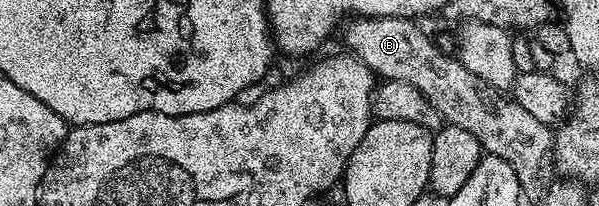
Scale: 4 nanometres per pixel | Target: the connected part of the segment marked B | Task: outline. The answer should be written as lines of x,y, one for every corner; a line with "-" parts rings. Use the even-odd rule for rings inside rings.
357,17
344,26
345,45
350,54
355,55
378,78
385,81
404,81
421,90
426,98
433,100
433,105
446,118
448,124
463,127
463,131
471,131
475,139
479,139
482,150
492,157
499,157
513,165
517,178
522,186
529,184
541,173
541,168
550,164
553,156
554,130
550,126
539,123
531,111
527,111
512,96
502,90
488,85
479,75
473,75
463,67
456,56
448,57
433,46
433,41
417,26
416,20
407,17

